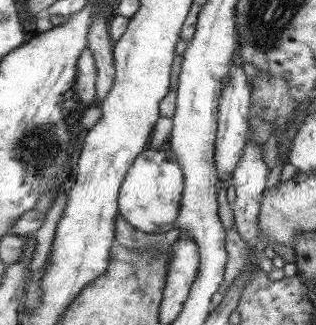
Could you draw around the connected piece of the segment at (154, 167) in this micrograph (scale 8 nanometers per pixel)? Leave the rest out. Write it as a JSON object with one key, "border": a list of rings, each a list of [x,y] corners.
{"border":[[[166,146],[158,151],[148,149],[135,158],[121,193],[118,195],[119,213],[133,228],[143,233],[161,233],[175,228],[181,210],[185,177],[174,154]]]}

